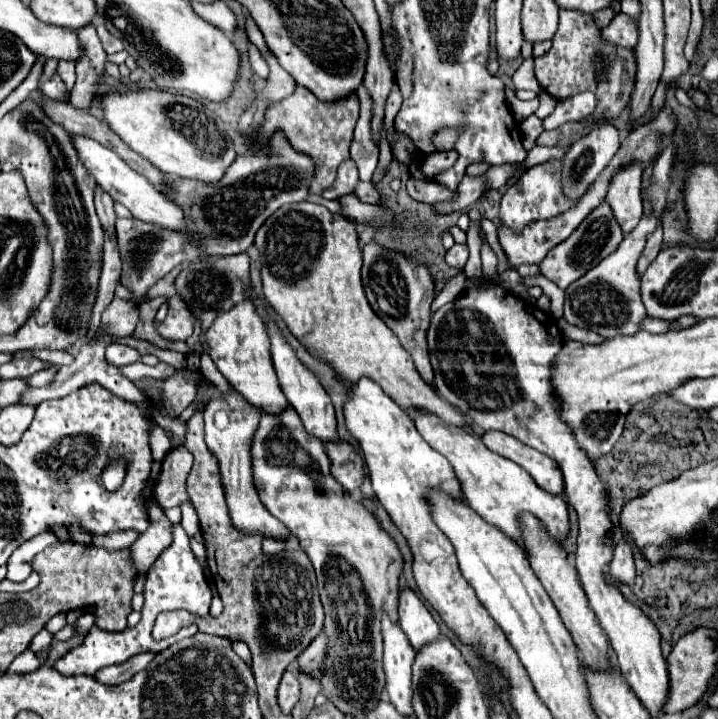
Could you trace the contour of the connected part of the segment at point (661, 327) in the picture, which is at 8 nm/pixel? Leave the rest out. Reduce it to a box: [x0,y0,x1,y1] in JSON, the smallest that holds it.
[643,319,675,333]

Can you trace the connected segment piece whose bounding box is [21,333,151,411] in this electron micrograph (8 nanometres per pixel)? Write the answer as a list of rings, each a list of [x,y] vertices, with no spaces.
[[[105,333],[105,337],[99,337],[99,335],[93,335],[93,339],[89,339],[77,353],[77,359],[75,363],[71,365],[65,365],[59,369],[59,373],[55,375],[55,379],[47,385],[47,387],[41,387],[41,389],[29,389],[23,393],[23,399],[21,403],[29,403],[29,405],[39,405],[41,401],[47,401],[47,399],[59,399],[59,397],[67,397],[69,393],[73,391],[79,391],[83,385],[89,385],[89,383],[99,383],[103,387],[107,387],[109,391],[113,391],[117,397],[123,397],[125,401],[135,401],[135,405],[139,405],[139,409],[143,411],[149,411],[151,403],[141,395],[141,391],[125,377],[119,375],[119,371],[111,365],[107,365],[105,361],[105,349],[107,345],[113,343],[115,337],[111,337],[111,333]]]

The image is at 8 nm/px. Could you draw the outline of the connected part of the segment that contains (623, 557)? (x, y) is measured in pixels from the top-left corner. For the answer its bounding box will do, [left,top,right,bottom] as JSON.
[609,539,635,585]

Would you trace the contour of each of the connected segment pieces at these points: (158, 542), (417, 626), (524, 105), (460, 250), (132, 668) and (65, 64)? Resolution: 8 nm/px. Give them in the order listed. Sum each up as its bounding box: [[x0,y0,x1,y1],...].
[[127,499,171,573],[399,585,439,651],[505,87,539,123],[445,243,469,267],[95,653,155,685],[57,61,76,89]]

